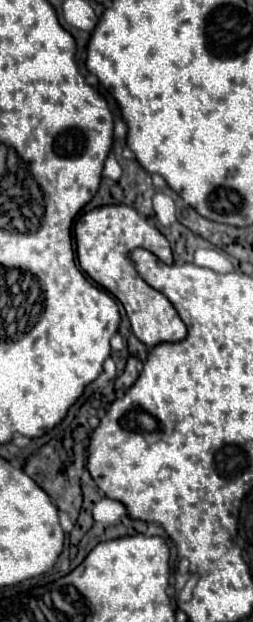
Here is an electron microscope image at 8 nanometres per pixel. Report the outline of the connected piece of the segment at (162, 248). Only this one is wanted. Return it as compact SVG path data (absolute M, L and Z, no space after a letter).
M105 205L79 217L79 221L75 223L75 241L77 241L77 253L79 253L77 259L81 269L95 283L105 287L123 303L127 317L131 321L133 335L145 347L151 349L159 343L175 343L187 337L187 327L177 315L171 301L163 293L145 283L131 263L131 251L137 247L151 251L167 265L173 263L171 247L157 227L153 227L145 217L141 217L129 205Z

